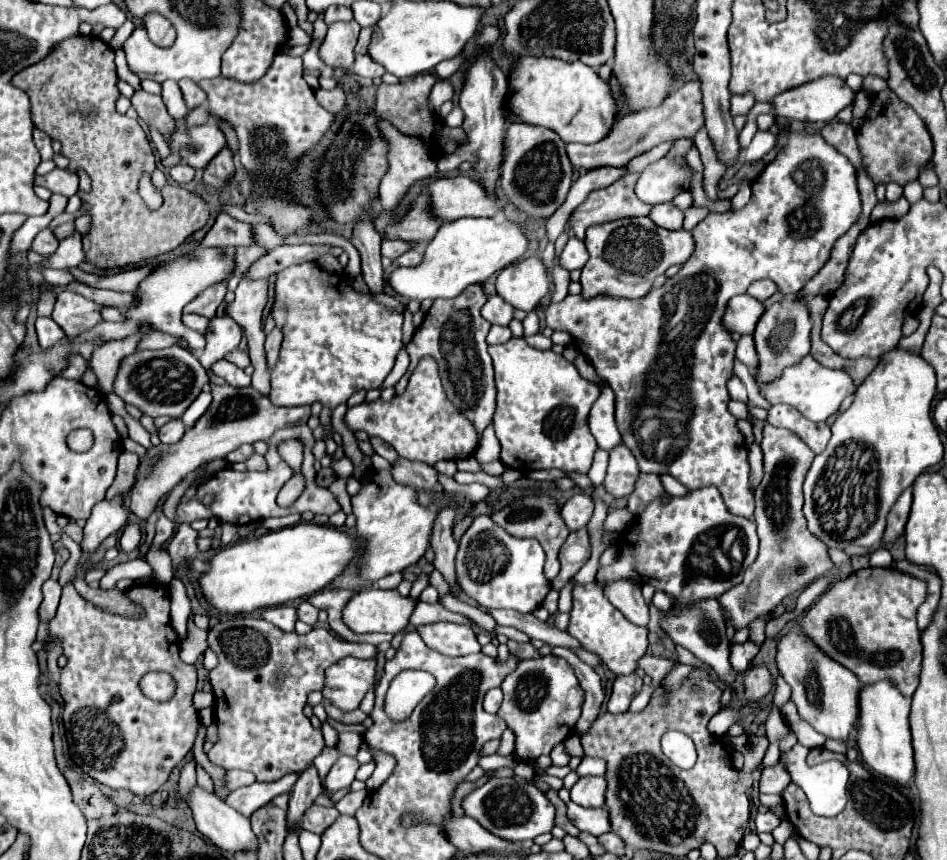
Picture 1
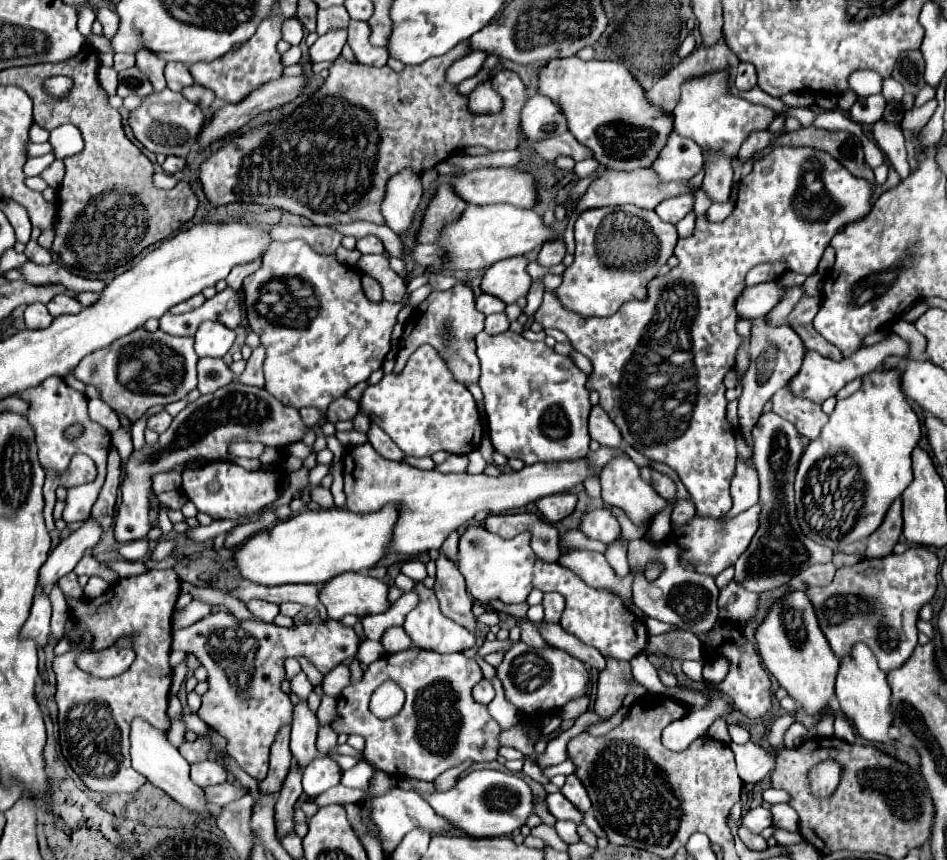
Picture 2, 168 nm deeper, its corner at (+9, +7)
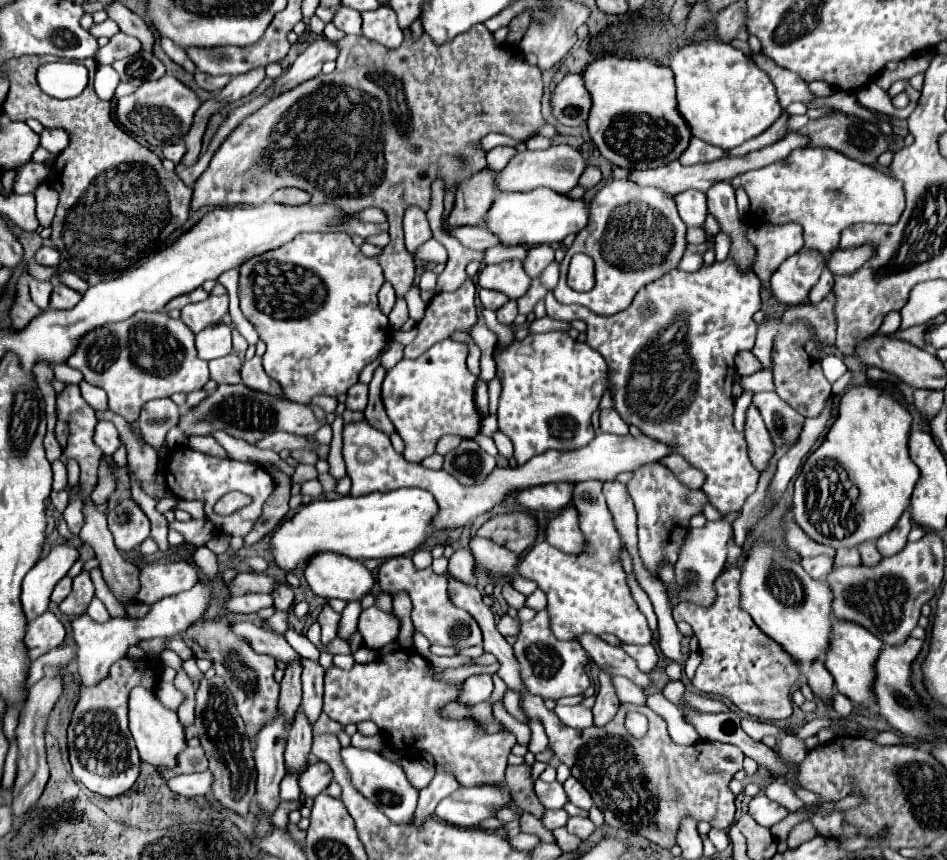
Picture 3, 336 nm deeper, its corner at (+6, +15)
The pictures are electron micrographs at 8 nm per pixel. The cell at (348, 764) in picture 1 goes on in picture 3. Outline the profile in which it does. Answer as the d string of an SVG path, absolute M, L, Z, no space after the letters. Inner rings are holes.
M324 761L308 767L302 775L300 775L300 791L304 797L316 797L318 793L326 791L328 783L332 781L332 769L328 769L328 765Z

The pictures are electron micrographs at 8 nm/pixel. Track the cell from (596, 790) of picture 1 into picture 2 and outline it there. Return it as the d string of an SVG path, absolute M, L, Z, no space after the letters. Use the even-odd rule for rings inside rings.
M569 775L565 785L561 787L561 793L579 809L579 811L587 811L591 807L591 801L585 793L585 787L581 785L581 781L577 781L577 775Z

